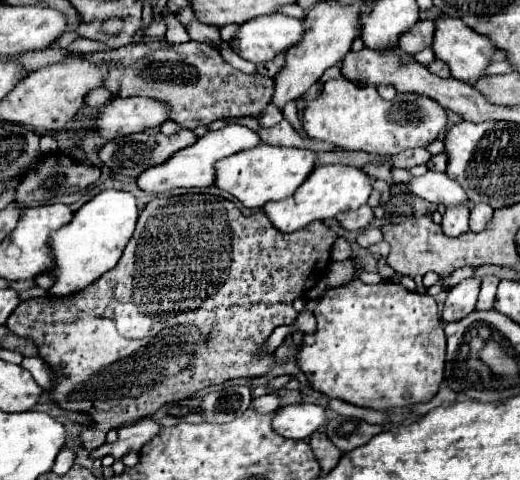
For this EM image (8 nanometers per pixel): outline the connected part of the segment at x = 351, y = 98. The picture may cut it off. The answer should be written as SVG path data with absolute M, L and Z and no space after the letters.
M346 78L328 80L324 84L322 94L310 102L304 110L304 130L310 138L330 142L342 150L364 150L372 154L398 154L408 148L428 148L434 140L438 140L446 132L448 116L446 110L434 102L432 98L426 98L424 94L396 94L394 100L384 100L376 92L374 86L360 86L354 82L348 82Z

